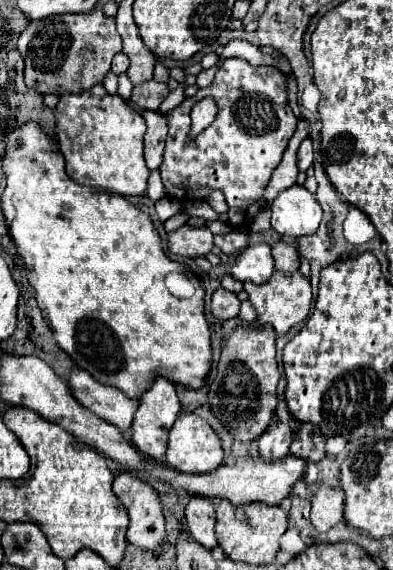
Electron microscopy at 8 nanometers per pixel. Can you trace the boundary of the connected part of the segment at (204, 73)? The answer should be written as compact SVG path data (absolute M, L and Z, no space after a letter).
M211 66L211 68L207 68L207 70L201 70L201 72L197 74L197 86L199 86L199 88L209 86L209 84L213 82L217 70L219 70L219 66Z

